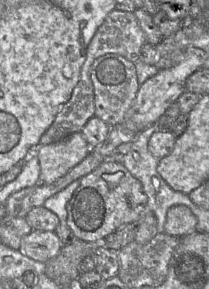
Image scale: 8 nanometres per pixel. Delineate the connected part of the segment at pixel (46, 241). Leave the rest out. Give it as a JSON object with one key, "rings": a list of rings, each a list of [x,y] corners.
{"rings":[[[32,230],[21,240],[19,252],[35,261],[47,263],[63,247],[55,232]]]}

